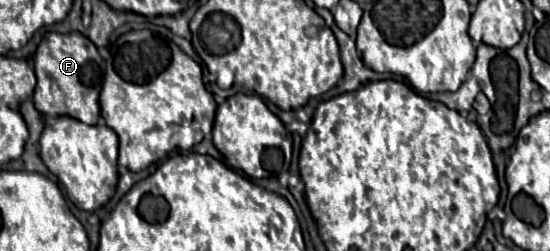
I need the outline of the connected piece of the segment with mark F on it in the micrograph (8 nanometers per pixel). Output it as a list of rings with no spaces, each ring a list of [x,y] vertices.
[[[50,32],[42,38],[36,54],[34,54],[34,70],[36,70],[36,90],[34,90],[34,104],[38,112],[48,116],[72,116],[84,124],[96,124],[100,118],[100,106],[98,106],[98,94],[102,86],[102,58],[96,50],[96,46],[80,32],[70,34],[56,34]]]

